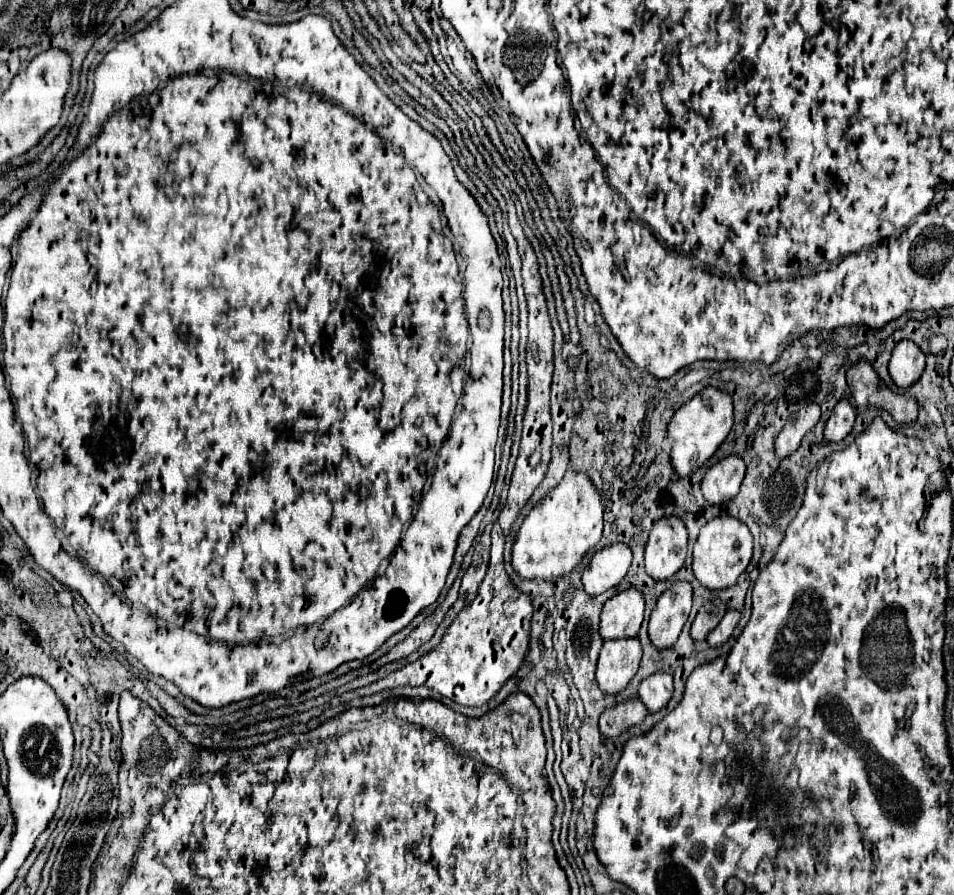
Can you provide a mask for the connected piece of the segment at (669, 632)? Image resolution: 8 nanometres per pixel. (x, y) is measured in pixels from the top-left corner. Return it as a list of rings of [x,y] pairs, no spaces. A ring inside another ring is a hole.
[[[676,581],[666,589],[656,607],[652,609],[648,635],[658,649],[666,649],[676,643],[692,607],[692,585],[688,581]]]

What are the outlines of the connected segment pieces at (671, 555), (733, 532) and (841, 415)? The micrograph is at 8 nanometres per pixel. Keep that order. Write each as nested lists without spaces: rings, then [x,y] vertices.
[[[662,517],[654,523],[646,543],[646,571],[652,579],[670,579],[686,559],[688,531],[682,519]]]
[[[718,515],[710,519],[706,527],[702,527],[696,539],[692,569],[696,573],[696,579],[708,589],[726,589],[738,581],[738,577],[746,571],[750,559],[752,559],[750,529],[740,519],[734,519],[730,515]]]
[[[840,399],[840,403],[834,407],[834,411],[824,427],[824,441],[840,443],[850,433],[854,419],[856,419],[856,407],[850,401]]]

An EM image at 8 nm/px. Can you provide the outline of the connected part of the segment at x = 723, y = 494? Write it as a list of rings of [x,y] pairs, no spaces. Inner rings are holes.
[[[728,455],[714,463],[702,479],[702,495],[708,503],[726,503],[742,485],[746,465],[738,455]]]

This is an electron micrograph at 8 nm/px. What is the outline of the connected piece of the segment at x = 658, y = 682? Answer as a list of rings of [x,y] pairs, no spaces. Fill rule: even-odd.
[[[654,673],[638,685],[638,695],[646,703],[650,713],[656,713],[666,707],[672,697],[672,675],[670,673]]]

